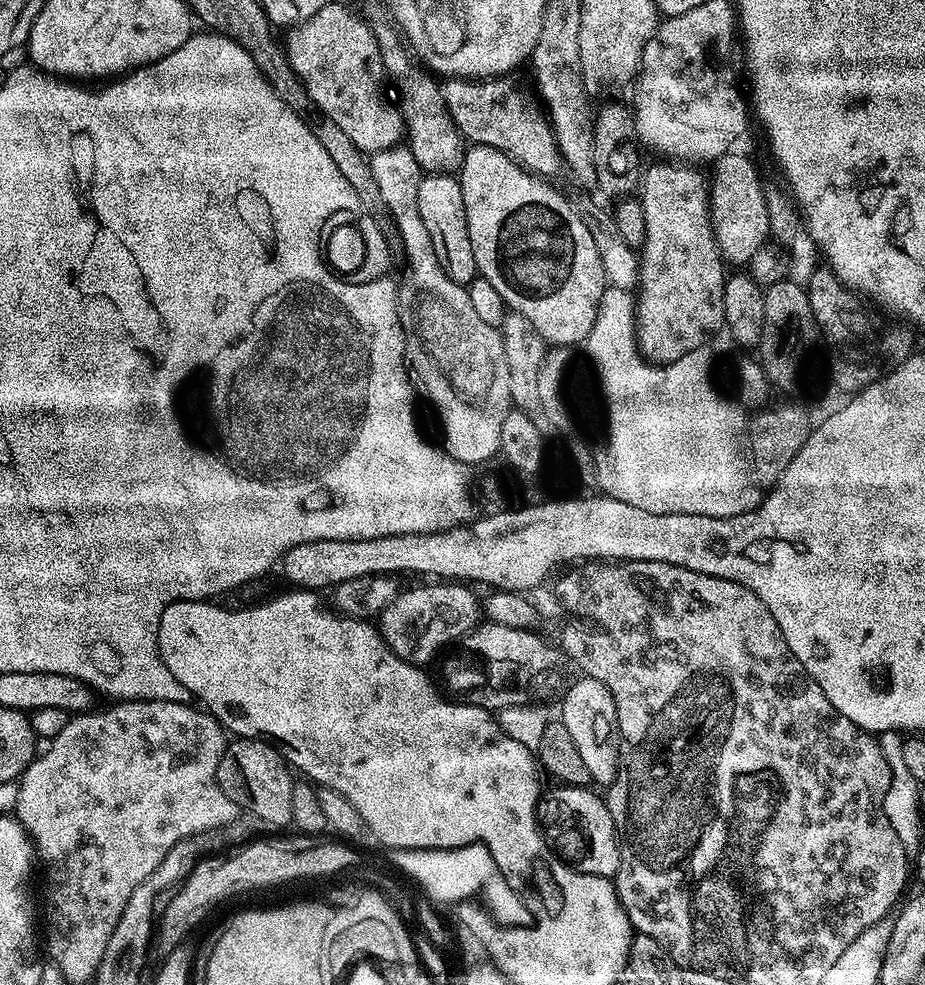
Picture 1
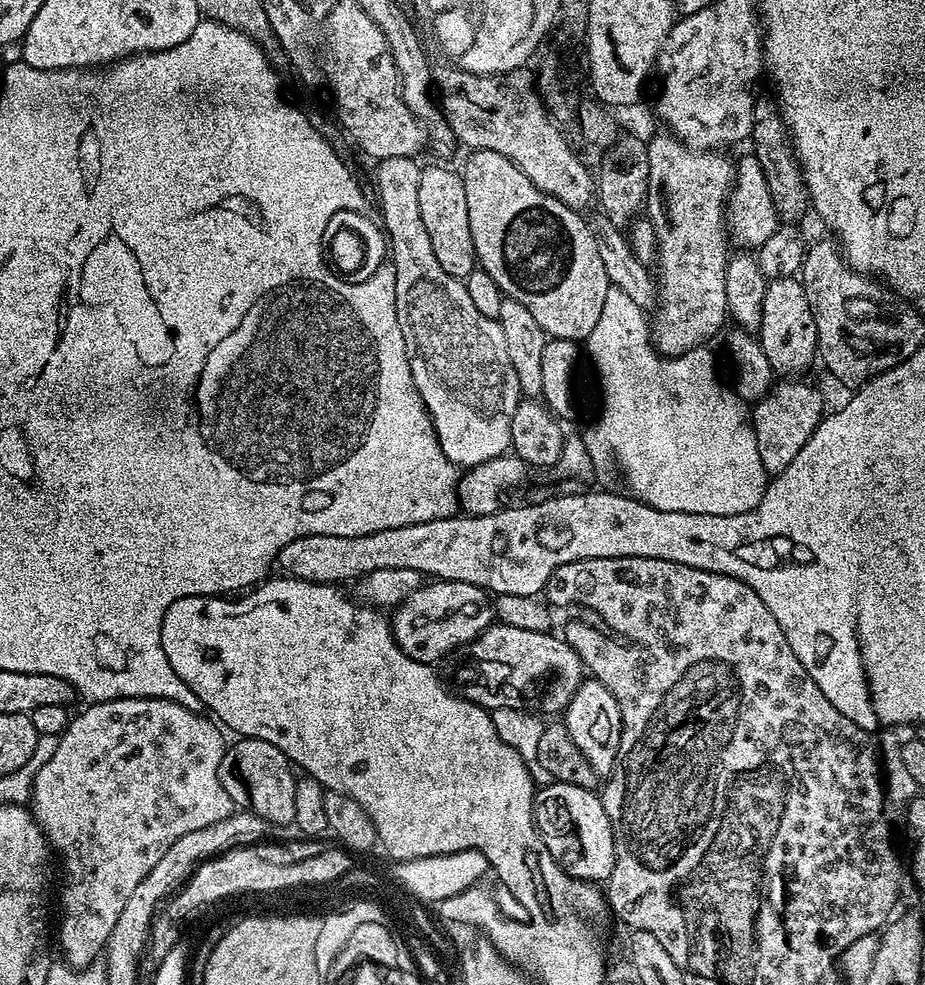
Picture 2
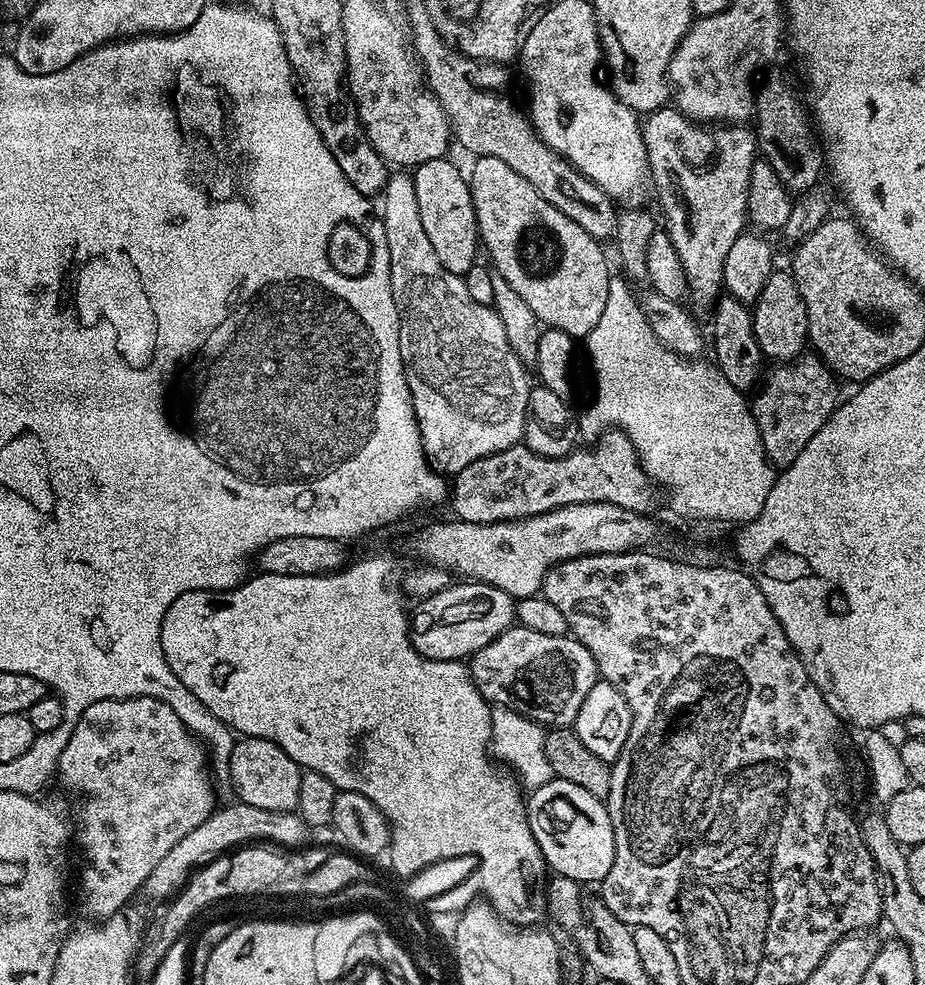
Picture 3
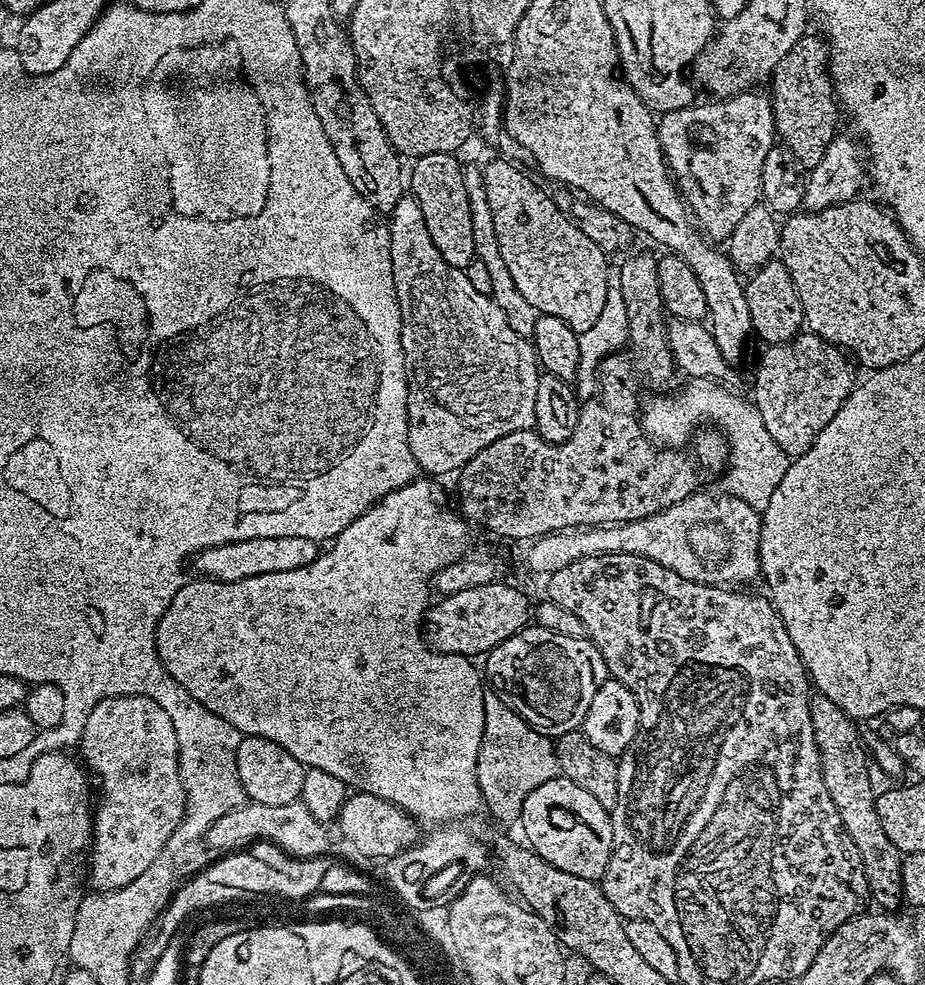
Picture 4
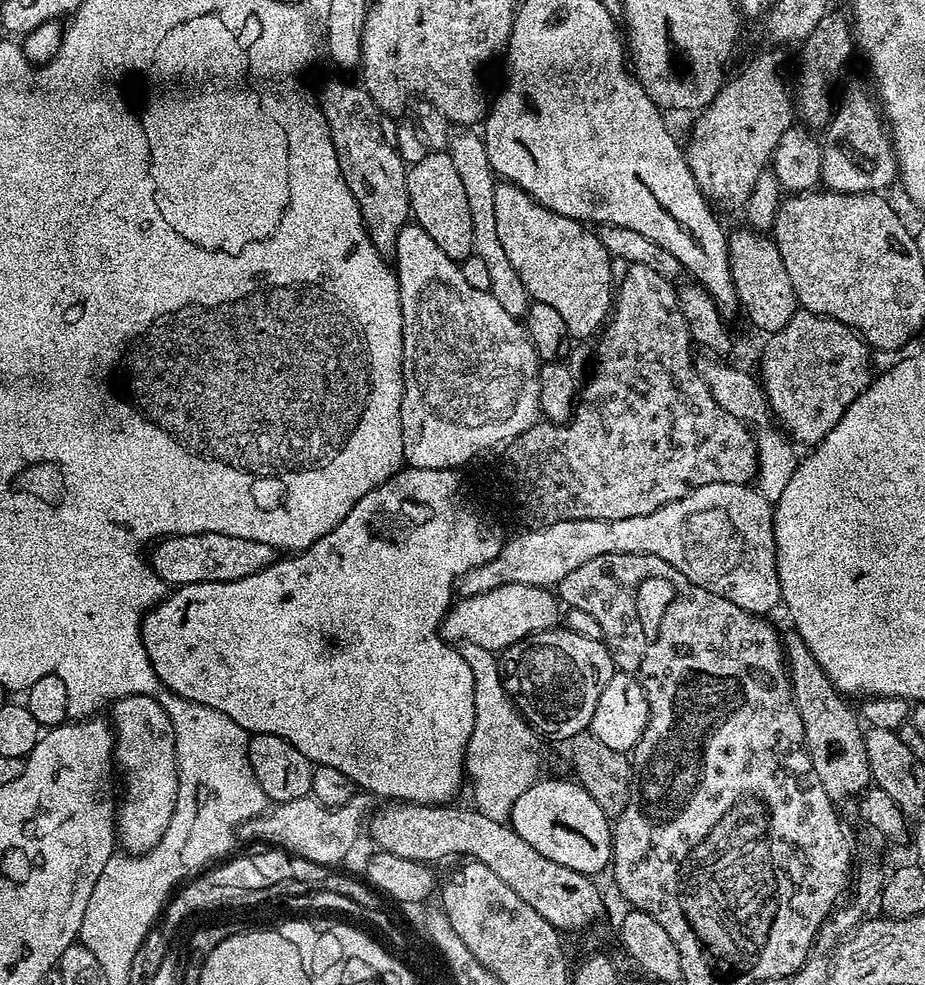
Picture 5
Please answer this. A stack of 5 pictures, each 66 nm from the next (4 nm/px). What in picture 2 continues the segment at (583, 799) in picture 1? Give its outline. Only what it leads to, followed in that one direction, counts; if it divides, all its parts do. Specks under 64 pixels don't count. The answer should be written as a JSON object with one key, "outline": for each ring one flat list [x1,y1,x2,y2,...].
{"outline":[[548,782,540,787,534,792,532,817,552,857,569,876,575,876,577,880,607,882,614,870,616,843,603,799,593,789,582,786]]}

